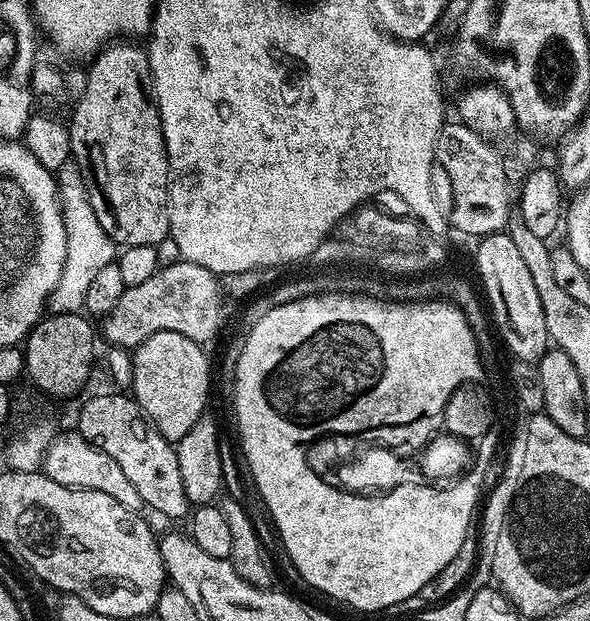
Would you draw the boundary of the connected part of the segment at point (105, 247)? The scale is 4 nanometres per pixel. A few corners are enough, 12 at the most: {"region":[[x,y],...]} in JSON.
{"region":[[75,159],[57,169],[67,253],[47,300],[82,313],[101,266],[116,263]]}

